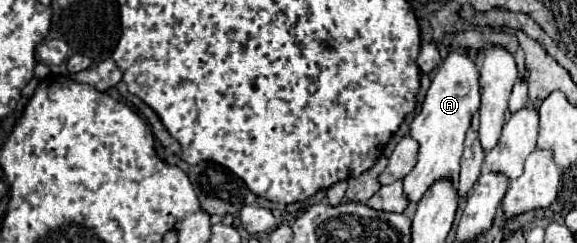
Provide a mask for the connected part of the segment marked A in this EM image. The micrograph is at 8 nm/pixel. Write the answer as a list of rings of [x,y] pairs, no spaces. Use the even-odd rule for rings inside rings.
[[[449,52],[433,76],[431,88],[427,90],[421,112],[411,122],[411,136],[421,144],[417,166],[405,176],[403,188],[411,202],[419,202],[427,188],[439,178],[457,178],[459,160],[463,154],[465,132],[469,130],[473,112],[479,112],[479,70],[475,60],[465,52]],[[453,156],[453,158],[449,158]]]

